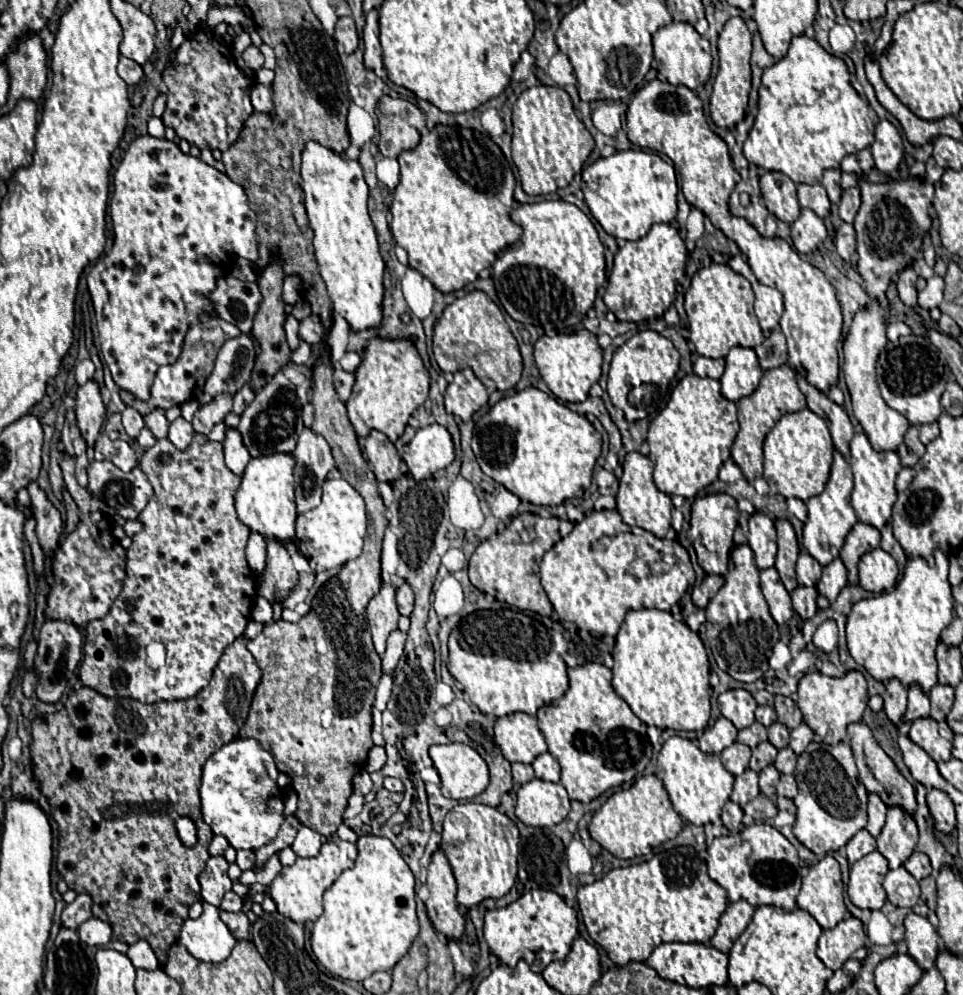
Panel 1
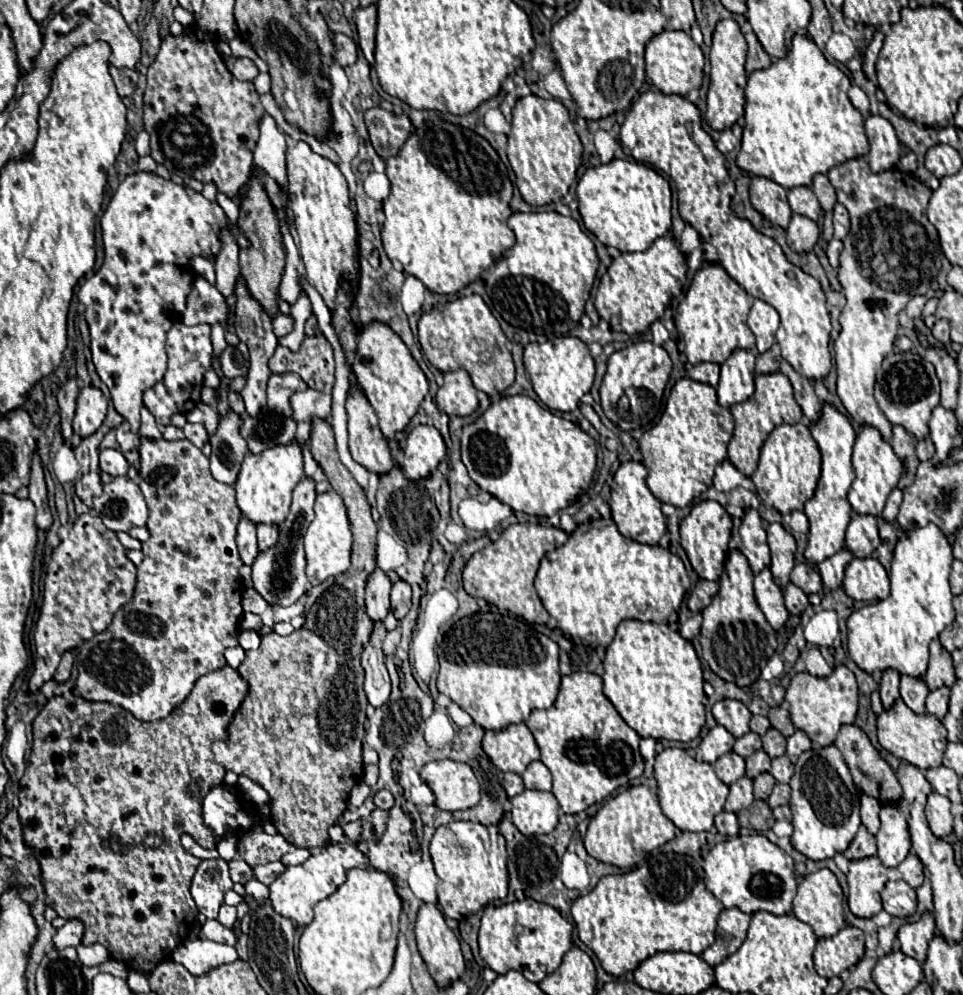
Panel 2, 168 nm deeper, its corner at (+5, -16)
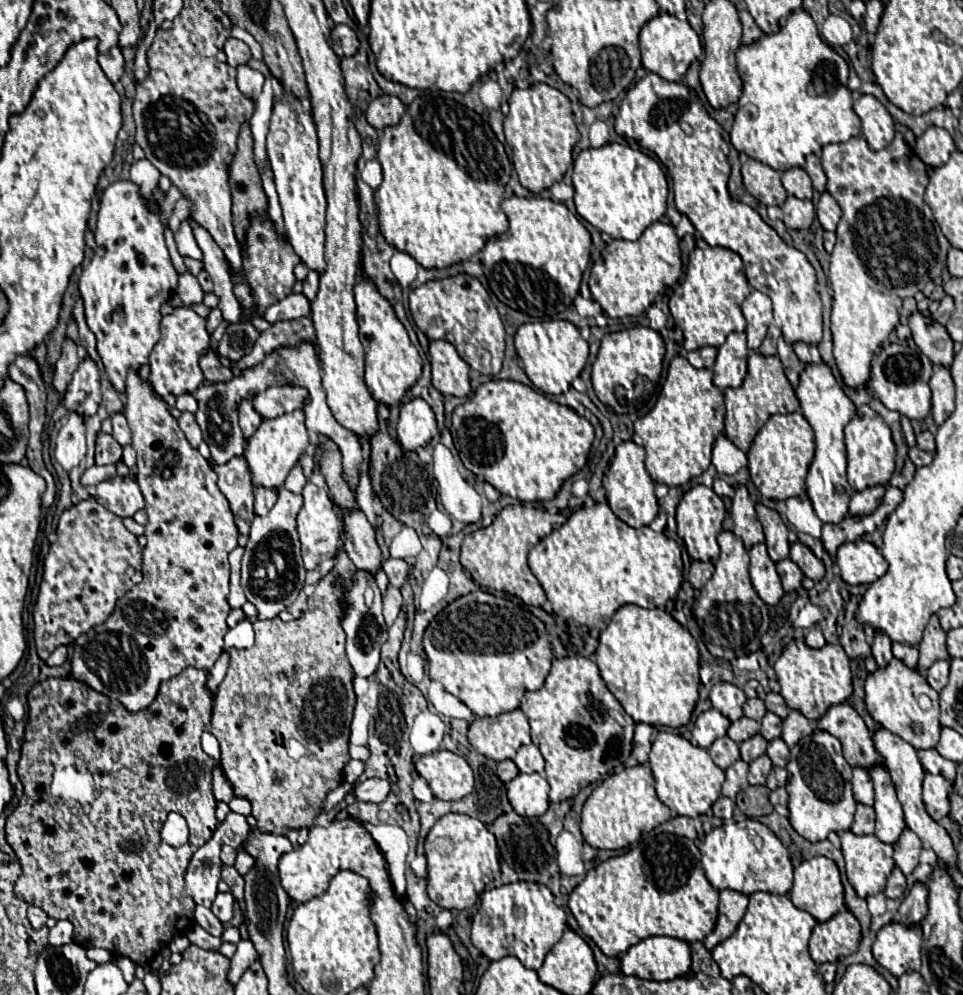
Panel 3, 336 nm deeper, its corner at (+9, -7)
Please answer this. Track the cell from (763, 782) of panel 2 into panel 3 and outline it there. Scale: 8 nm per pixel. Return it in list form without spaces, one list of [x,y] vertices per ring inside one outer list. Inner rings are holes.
[[[761,755],[759,759],[753,759],[749,763],[749,783],[751,785],[765,785],[765,779],[771,771],[771,759],[767,755]]]

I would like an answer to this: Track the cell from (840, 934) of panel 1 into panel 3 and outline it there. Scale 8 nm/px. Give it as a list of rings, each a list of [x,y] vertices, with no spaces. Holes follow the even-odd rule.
[[[845,909],[833,915],[829,921],[815,925],[809,941],[809,953],[817,965],[837,963],[841,957],[855,953],[859,941],[861,941],[861,925]]]

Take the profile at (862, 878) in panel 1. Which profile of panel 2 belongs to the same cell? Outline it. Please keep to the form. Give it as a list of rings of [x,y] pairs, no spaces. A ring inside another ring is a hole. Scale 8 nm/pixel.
[[[869,856],[863,860],[855,860],[849,864],[849,874],[847,874],[847,882],[849,882],[849,908],[857,918],[873,918],[875,914],[881,912],[881,896],[879,890],[883,890],[887,878],[887,868],[881,864],[881,860],[877,856]]]

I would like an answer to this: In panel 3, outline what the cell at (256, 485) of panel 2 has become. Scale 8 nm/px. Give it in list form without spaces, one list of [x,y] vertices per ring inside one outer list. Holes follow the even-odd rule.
[[[295,409],[287,415],[279,415],[275,419],[265,419],[255,435],[247,441],[245,447],[245,459],[249,463],[249,469],[253,473],[253,483],[263,485],[263,487],[275,487],[281,489],[289,471],[301,457],[301,453],[309,445],[309,435],[305,427],[305,413],[303,409]]]

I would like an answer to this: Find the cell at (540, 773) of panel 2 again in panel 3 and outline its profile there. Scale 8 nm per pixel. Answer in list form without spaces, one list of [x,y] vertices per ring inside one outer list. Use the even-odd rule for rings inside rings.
[[[531,743],[531,745],[523,745],[517,755],[515,755],[515,765],[519,767],[521,773],[539,773],[545,775],[545,759],[541,755],[541,751]]]

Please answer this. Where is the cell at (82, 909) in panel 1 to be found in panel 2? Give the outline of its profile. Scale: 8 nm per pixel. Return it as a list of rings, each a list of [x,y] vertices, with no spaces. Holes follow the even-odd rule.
[[[69,920],[53,936],[53,942],[55,942],[57,950],[63,950],[67,946],[77,946],[81,942],[81,938],[83,938],[83,930],[85,930],[85,926],[83,926],[81,920]]]

